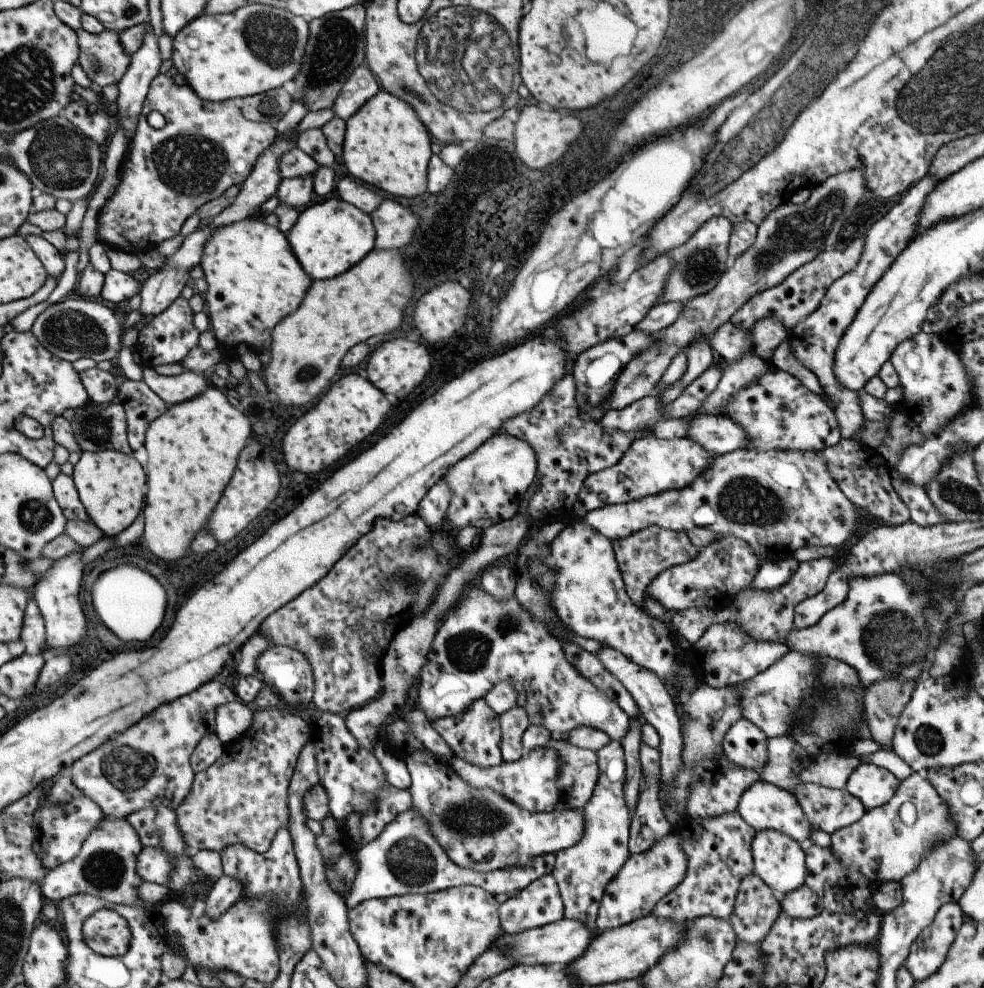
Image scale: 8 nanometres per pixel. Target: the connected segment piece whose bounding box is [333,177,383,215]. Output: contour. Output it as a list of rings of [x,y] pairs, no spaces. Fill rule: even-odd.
[[[350,177],[341,179],[336,188],[337,198],[355,206],[364,214],[369,215],[382,202],[381,196],[369,188],[365,188],[363,184],[355,182]]]

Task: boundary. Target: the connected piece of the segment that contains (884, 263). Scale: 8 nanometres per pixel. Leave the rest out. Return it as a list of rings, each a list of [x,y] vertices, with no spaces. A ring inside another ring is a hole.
[[[925,174],[921,180],[912,185],[906,192],[903,198],[890,208],[889,212],[880,220],[877,220],[867,236],[865,236],[865,244],[863,244],[863,252],[859,256],[859,262],[853,270],[835,280],[819,302],[819,306],[807,314],[803,320],[799,320],[791,332],[788,332],[787,340],[789,341],[791,352],[806,369],[817,377],[819,385],[822,389],[827,391],[829,402],[833,404],[832,414],[841,428],[840,438],[849,438],[849,440],[856,440],[857,434],[863,428],[863,414],[859,408],[858,392],[851,392],[845,390],[843,386],[837,384],[835,376],[833,376],[833,354],[835,354],[835,346],[839,344],[839,338],[843,336],[843,332],[847,326],[851,324],[855,314],[859,311],[861,304],[869,295],[871,288],[879,281],[879,278],[891,266],[891,262],[897,258],[899,252],[905,248],[911,230],[917,222],[917,214],[921,204],[925,202],[923,196],[929,194],[929,188],[935,186],[935,176]]]

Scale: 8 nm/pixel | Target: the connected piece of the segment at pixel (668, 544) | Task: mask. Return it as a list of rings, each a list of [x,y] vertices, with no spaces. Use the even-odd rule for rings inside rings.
[[[645,526],[643,530],[629,534],[627,538],[617,538],[610,542],[619,573],[622,577],[622,585],[627,597],[632,604],[643,608],[643,600],[649,582],[655,576],[664,572],[671,566],[676,566],[693,560],[697,556],[698,548],[695,548],[683,532],[663,529],[659,526]]]

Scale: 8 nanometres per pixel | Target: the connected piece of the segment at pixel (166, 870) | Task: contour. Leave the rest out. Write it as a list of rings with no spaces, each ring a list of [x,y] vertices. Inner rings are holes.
[[[143,847],[137,854],[135,872],[142,882],[155,883],[165,887],[171,870],[173,870],[173,866],[169,864],[165,852],[159,848]]]

